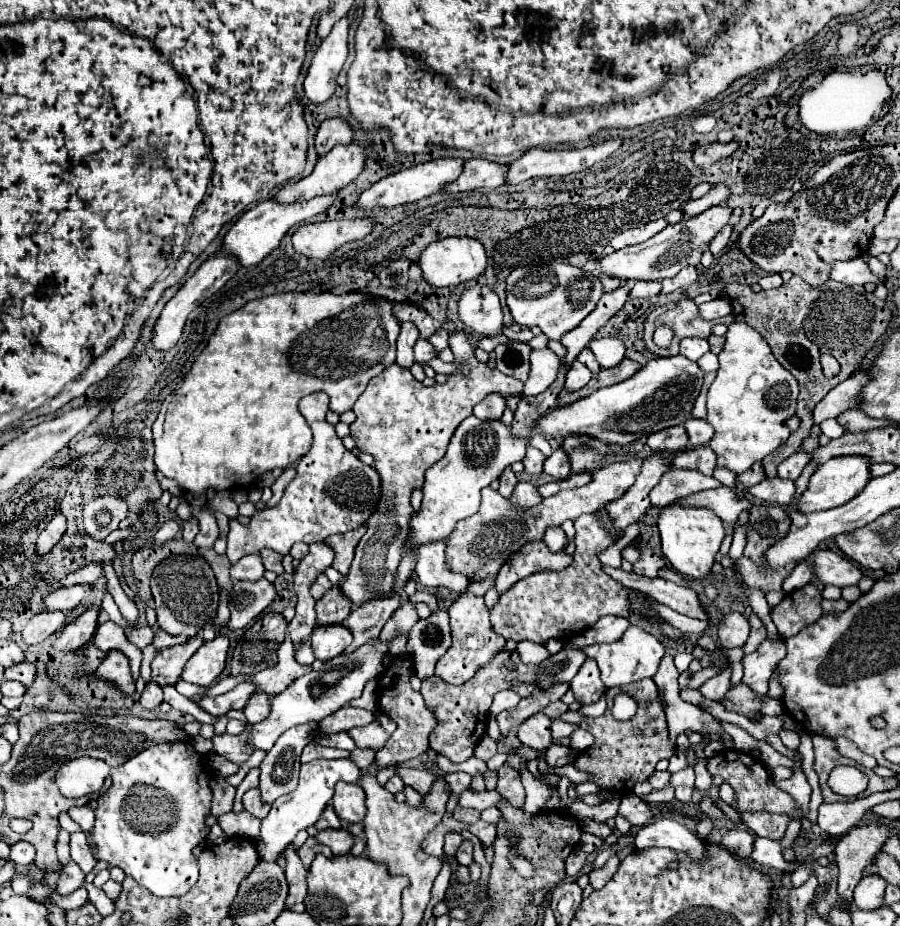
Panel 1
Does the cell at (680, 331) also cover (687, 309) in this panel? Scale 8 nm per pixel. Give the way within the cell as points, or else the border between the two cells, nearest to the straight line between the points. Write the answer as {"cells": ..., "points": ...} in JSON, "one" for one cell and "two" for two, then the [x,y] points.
{"cells":"one","points":[[678,319]]}

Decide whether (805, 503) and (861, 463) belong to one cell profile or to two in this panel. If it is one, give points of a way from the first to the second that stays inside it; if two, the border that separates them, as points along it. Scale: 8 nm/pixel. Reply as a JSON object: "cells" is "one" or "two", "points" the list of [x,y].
{"cells":"one","points":[[816,497],[838,481]]}

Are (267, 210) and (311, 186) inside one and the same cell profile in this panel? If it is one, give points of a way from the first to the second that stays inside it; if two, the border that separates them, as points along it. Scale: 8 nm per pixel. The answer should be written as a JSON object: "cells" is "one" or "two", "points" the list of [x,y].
{"cells":"two","points":[[274,198],[277,202],[290,204],[291,202],[302,202],[305,200],[310,200],[315,196],[323,195],[326,193],[333,193],[340,189]]}

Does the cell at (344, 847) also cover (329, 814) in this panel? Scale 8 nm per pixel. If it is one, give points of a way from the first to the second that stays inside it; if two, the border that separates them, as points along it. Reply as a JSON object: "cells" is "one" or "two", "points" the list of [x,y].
{"cells":"two","points":[[319,831],[327,828],[339,829],[344,825]]}

